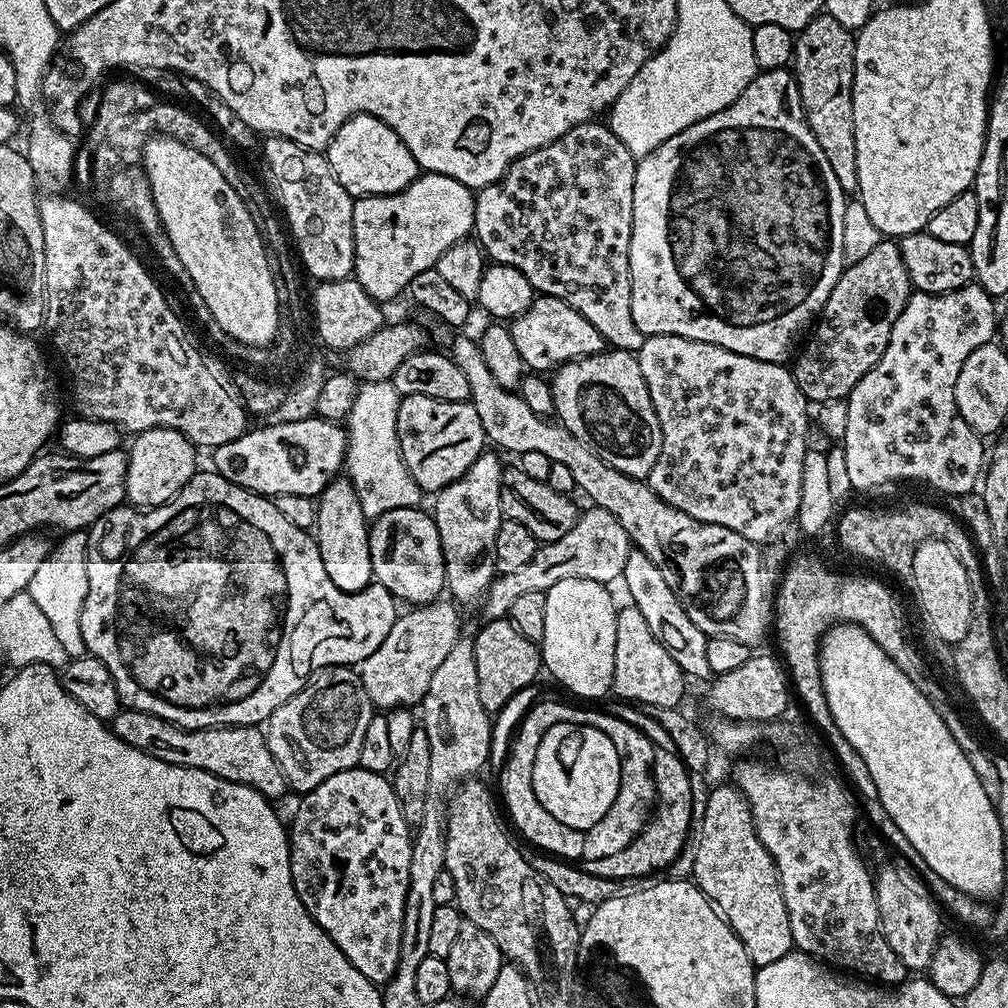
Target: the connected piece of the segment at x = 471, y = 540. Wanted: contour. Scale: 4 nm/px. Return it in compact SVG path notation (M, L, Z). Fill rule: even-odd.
M485 450L480 453L480 457L450 486L446 486L442 491L435 493L436 508L434 515L436 525L438 526L438 538L442 542L442 554L444 555L444 582L446 592L461 609L467 608L479 609L483 605L487 595L488 588L496 579L496 555L494 554L494 542L498 539L498 526L505 520L505 514L502 510L502 494L504 493L504 470L505 465L500 464L500 460L495 456L497 453L492 450Z

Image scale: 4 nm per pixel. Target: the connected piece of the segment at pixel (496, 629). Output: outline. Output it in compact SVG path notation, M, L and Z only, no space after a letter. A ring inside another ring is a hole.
M488 620L480 633L475 633L474 662L478 666L478 698L490 714L500 712L523 688L528 688L542 672L542 657L537 641L521 634L512 621Z

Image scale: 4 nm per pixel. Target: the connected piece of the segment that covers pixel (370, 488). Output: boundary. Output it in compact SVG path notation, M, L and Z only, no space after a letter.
M365 381L357 389L354 404L344 420L344 428L348 434L346 474L362 503L365 517L370 520L376 519L387 510L417 507L421 503L422 490L405 466L401 448L398 446L399 405L400 395L391 381Z

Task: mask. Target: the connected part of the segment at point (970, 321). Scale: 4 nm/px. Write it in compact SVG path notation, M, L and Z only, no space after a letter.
M975 282L953 292L913 291L902 314L898 314L898 322L894 322L894 330L890 330L890 342L886 346L886 354L882 354L882 358L870 370L870 374L866 374L866 378L862 378L862 382L858 382L858 386L854 386L854 390L848 393L849 418L842 447L845 450L847 473L850 474L850 482L857 493L868 492L871 488L884 488L887 484L898 483L899 480L917 480L920 484L929 484L930 487L945 492L944 496L949 498L966 495L981 483L982 473L986 467L986 444L982 437L960 417L960 411L956 405L956 383L958 374L962 374L962 362L966 362L966 358L970 358L970 354L974 354L978 346L993 343L998 332L996 304L994 297Z

